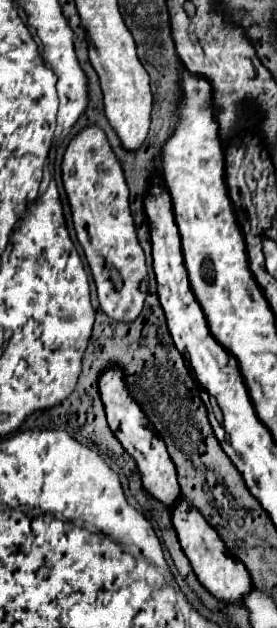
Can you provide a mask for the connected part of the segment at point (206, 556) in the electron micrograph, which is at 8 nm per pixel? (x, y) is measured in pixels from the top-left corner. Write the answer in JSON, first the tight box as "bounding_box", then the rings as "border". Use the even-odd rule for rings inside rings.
{"bounding_box":[170,496,252,602],"border":[[[180,496],[180,500],[172,506],[170,518],[172,518],[174,530],[178,534],[180,546],[184,550],[184,554],[188,556],[200,584],[208,592],[212,592],[218,600],[240,602],[242,594],[246,594],[252,588],[252,580],[250,580],[250,574],[244,568],[244,564],[238,558],[234,558],[230,550],[226,550],[226,544],[216,534],[216,530],[202,518],[202,514],[184,496]]]}

